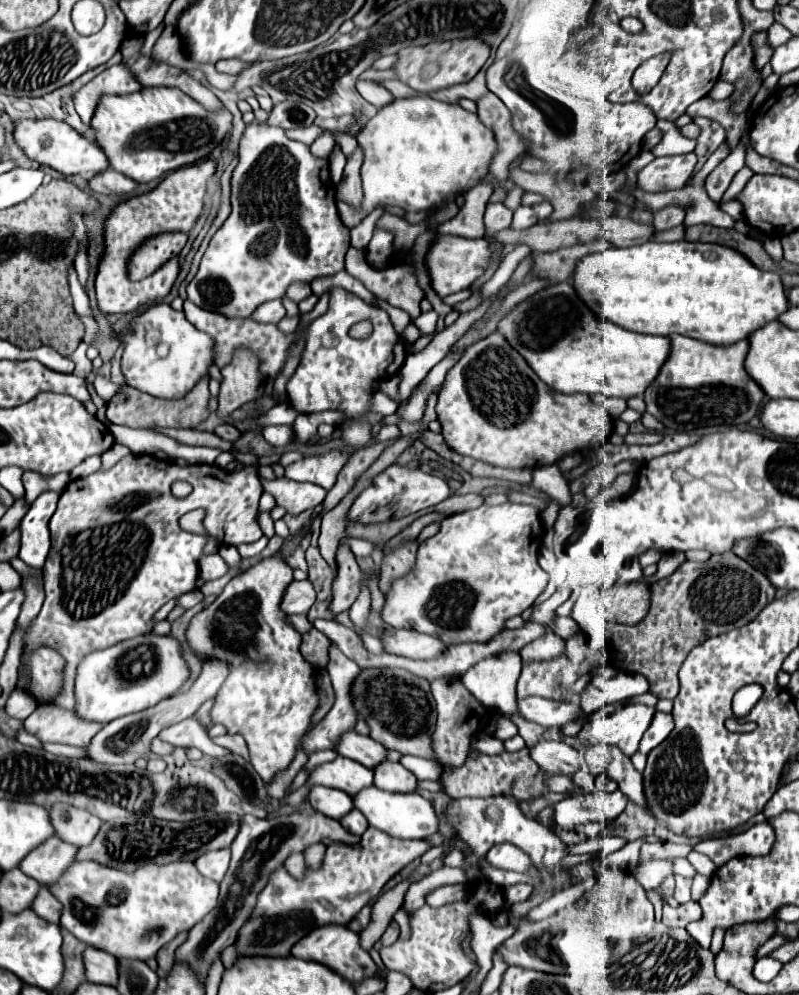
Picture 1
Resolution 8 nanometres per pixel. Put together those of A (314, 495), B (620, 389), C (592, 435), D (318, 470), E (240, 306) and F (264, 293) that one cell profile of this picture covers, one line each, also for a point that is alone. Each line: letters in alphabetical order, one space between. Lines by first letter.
A
B
C
D
E F

